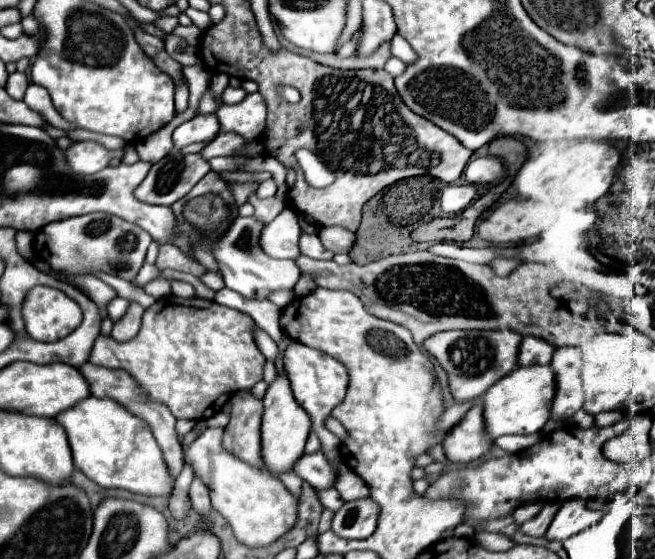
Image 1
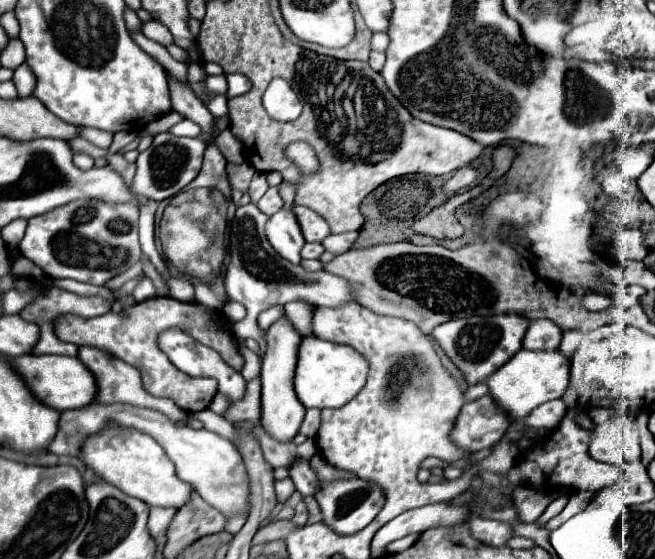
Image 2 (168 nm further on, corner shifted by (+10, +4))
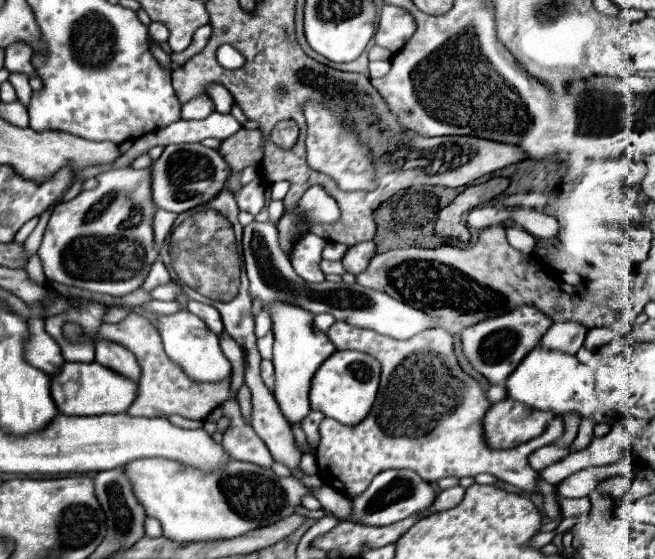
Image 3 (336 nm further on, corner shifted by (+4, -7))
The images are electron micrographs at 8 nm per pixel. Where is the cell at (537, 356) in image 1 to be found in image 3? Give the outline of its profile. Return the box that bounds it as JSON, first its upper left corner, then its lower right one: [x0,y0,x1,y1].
[540,322,586,354]

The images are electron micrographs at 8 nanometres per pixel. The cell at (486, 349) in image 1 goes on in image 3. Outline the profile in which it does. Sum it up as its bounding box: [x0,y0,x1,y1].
[462,306,550,384]

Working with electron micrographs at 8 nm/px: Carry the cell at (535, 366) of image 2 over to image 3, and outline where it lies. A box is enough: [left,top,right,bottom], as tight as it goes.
[506,346,598,416]

